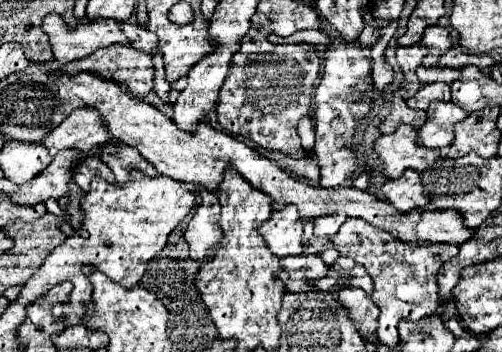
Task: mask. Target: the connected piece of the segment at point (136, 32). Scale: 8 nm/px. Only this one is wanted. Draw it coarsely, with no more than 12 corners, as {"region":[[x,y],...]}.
{"region":[[130,22],[120,24],[136,50],[154,54],[158,38],[150,30]]}

